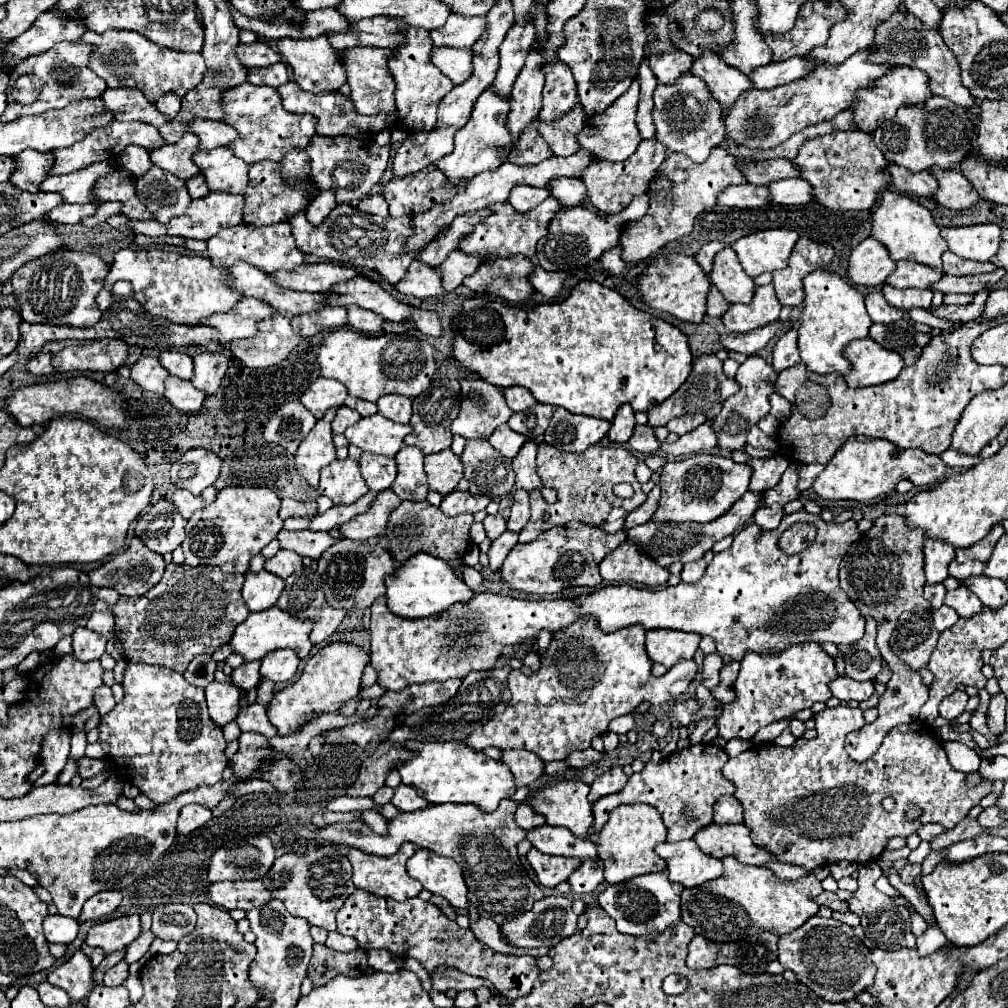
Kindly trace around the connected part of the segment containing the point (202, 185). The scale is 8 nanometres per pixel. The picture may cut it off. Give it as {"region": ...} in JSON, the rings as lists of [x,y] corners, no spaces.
{"region":[[[196,175],[194,179],[186,181],[186,185],[188,185],[188,193],[190,193],[192,199],[206,197],[206,193],[210,193],[210,189],[208,189],[208,185],[206,185],[206,179],[204,179],[202,175]]]}

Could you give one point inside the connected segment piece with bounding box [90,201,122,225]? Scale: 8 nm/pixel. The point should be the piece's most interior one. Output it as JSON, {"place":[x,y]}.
{"place":[106,210]}

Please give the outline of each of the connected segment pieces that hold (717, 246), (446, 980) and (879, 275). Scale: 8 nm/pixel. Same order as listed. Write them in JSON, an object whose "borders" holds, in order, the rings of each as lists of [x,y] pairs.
{"borders":[[[[712,241],[712,243],[706,243],[706,245],[698,251],[696,261],[700,263],[700,267],[702,267],[706,273],[710,273],[710,269],[712,269],[712,261],[714,261],[716,253],[718,253],[720,249],[724,249],[724,247],[726,247],[726,245],[722,245],[720,241]]],[[[440,965],[434,969],[432,973],[432,985],[436,991],[448,991],[448,989],[456,989],[456,991],[462,991],[462,989],[478,989],[478,987],[488,987],[490,991],[496,991],[494,985],[486,979],[480,979],[480,977],[472,977],[472,975],[466,975],[462,971],[458,971],[456,967],[448,967],[448,965]]],[[[868,237],[850,253],[848,277],[854,285],[876,287],[886,281],[894,267],[896,263],[888,257],[888,249],[880,241]]]]}

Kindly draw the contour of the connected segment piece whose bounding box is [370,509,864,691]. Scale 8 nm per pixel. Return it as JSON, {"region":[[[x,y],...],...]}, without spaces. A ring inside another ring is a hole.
{"region":[[[804,509],[792,515],[784,515],[778,529],[762,531],[756,523],[748,523],[740,533],[734,535],[734,543],[730,549],[720,551],[710,561],[702,579],[694,585],[680,583],[676,587],[664,587],[658,591],[638,589],[630,585],[610,585],[592,593],[578,595],[574,599],[554,599],[554,601],[524,601],[504,595],[492,593],[476,593],[466,605],[452,605],[450,613],[442,613],[442,617],[428,617],[422,621],[402,619],[388,611],[384,599],[376,599],[372,609],[370,623],[370,665],[378,673],[378,685],[386,691],[400,691],[414,683],[430,683],[430,681],[446,681],[446,679],[462,679],[470,671],[490,671],[496,667],[502,649],[508,645],[520,645],[528,639],[538,639],[540,631],[558,633],[570,627],[574,621],[582,617],[594,617],[598,627],[606,633],[618,631],[630,625],[642,625],[644,629],[676,629],[690,631],[698,635],[710,635],[716,641],[718,655],[740,661],[746,651],[754,651],[760,655],[780,653],[792,645],[800,645],[806,641],[814,643],[836,643],[836,645],[852,645],[864,635],[864,617],[858,615],[856,605],[848,599],[848,595],[838,585],[838,565],[848,547],[860,539],[854,521],[846,523],[826,523],[820,515],[806,513]],[[794,523],[810,523],[816,527],[816,537],[808,549],[786,555],[778,547],[778,537],[792,527]]]}

